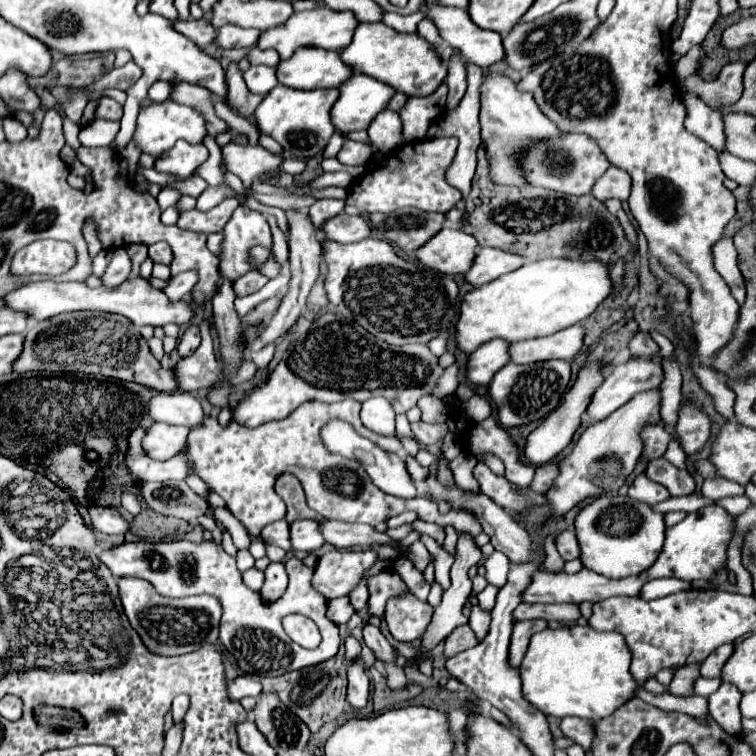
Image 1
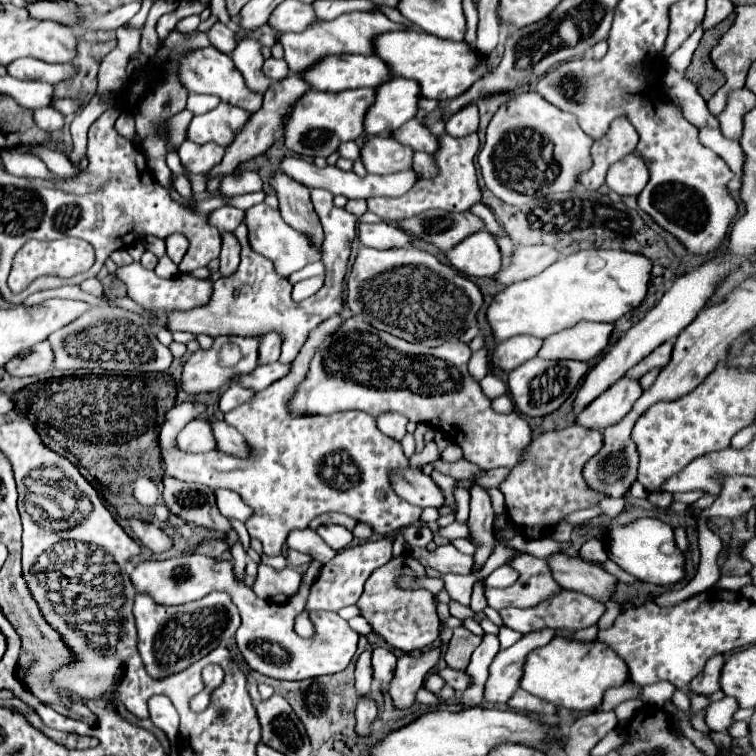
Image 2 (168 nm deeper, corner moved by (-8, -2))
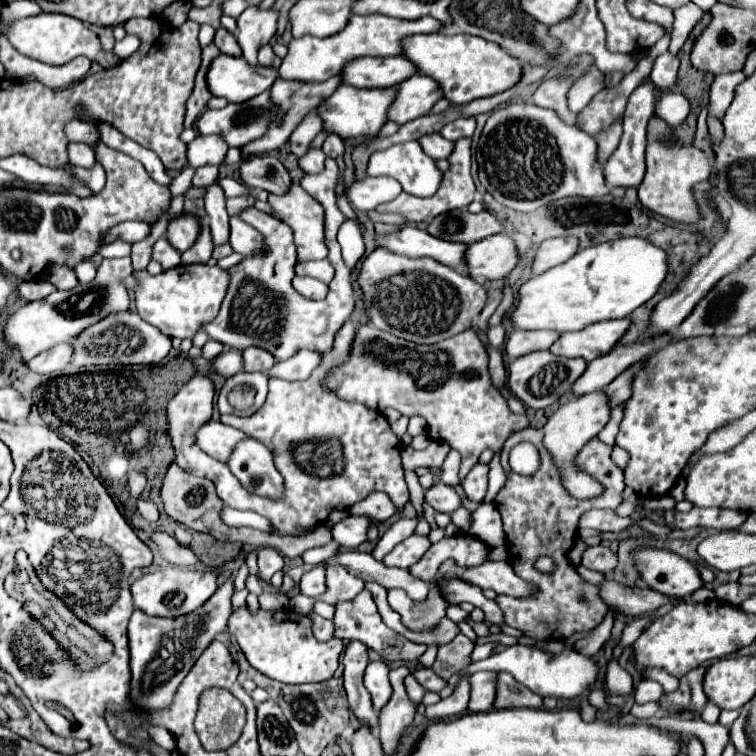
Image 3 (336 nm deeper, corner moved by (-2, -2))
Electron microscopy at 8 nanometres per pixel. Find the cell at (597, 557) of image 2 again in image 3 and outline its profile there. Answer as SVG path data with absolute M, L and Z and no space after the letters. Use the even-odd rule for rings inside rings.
M589 547L583 553L583 567L591 569L591 571L599 571L599 573L611 573L617 567L617 555L609 549L609 547Z

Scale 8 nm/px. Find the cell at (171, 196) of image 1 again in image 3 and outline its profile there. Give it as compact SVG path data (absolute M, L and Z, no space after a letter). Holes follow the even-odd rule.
M207 165L197 169L192 185L197 188L207 187L218 180L219 167Z

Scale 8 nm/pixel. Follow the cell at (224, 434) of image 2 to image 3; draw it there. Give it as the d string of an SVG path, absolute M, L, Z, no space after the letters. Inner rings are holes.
M255 439L241 441L227 465L249 493L269 499L281 499L285 489L283 479L275 469L273 453L263 443Z

